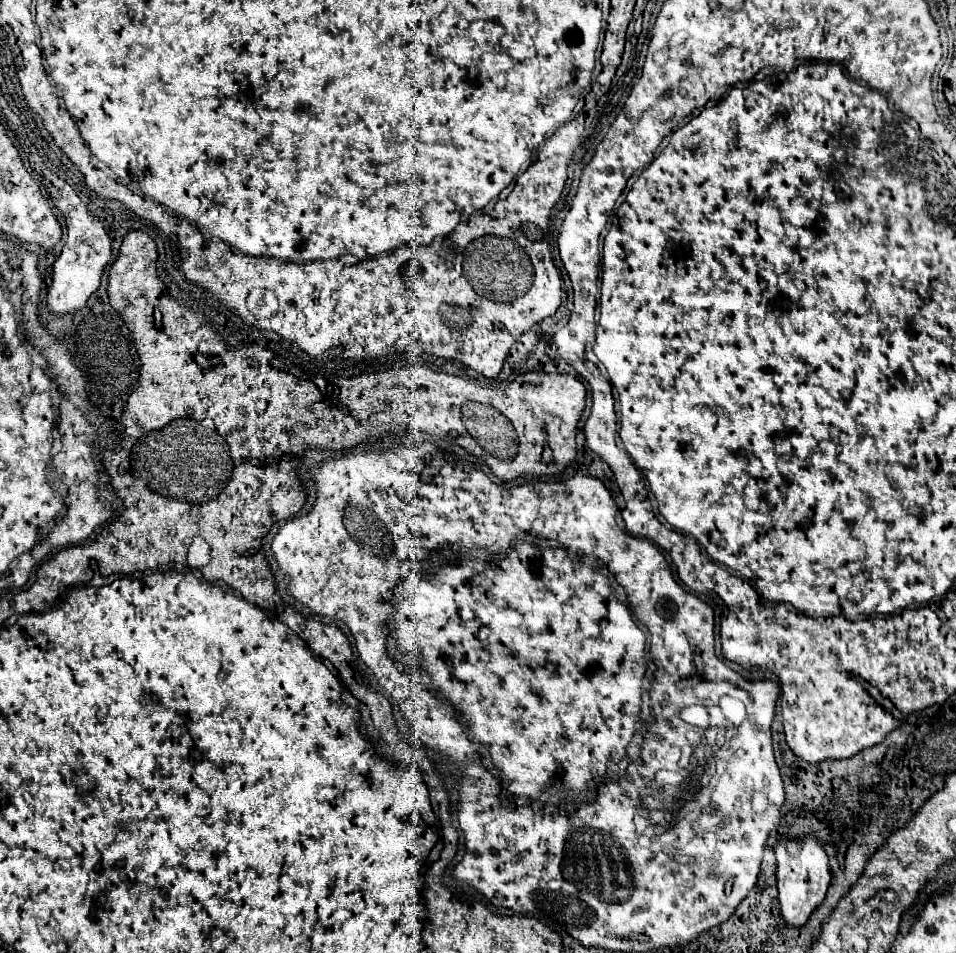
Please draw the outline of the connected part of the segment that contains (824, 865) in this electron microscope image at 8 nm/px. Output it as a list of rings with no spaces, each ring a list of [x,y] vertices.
[[[806,836],[800,842],[792,842],[786,838],[780,838],[774,846],[776,852],[776,880],[778,880],[778,900],[780,900],[780,910],[782,918],[788,926],[792,928],[802,928],[812,916],[812,912],[822,904],[828,892],[830,884],[830,866],[828,866],[828,856],[824,848],[814,840],[814,836]]]

